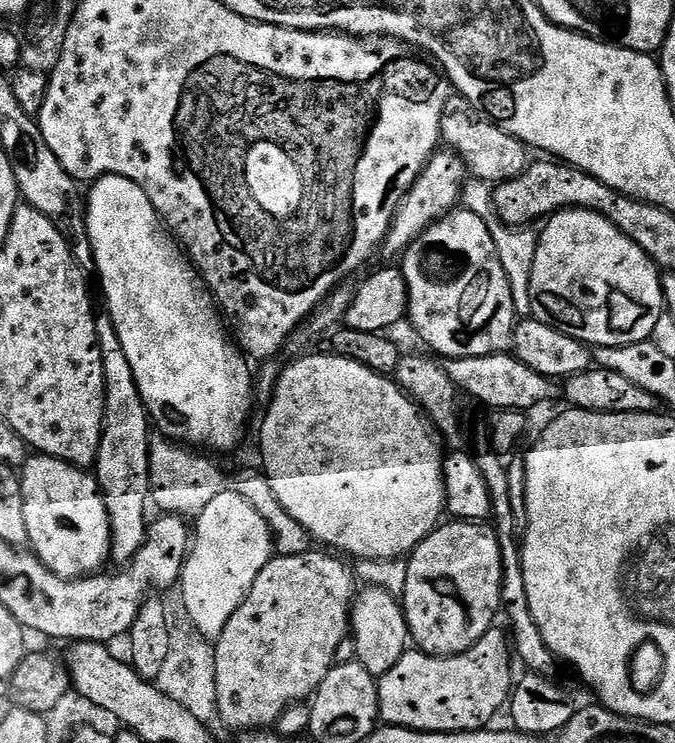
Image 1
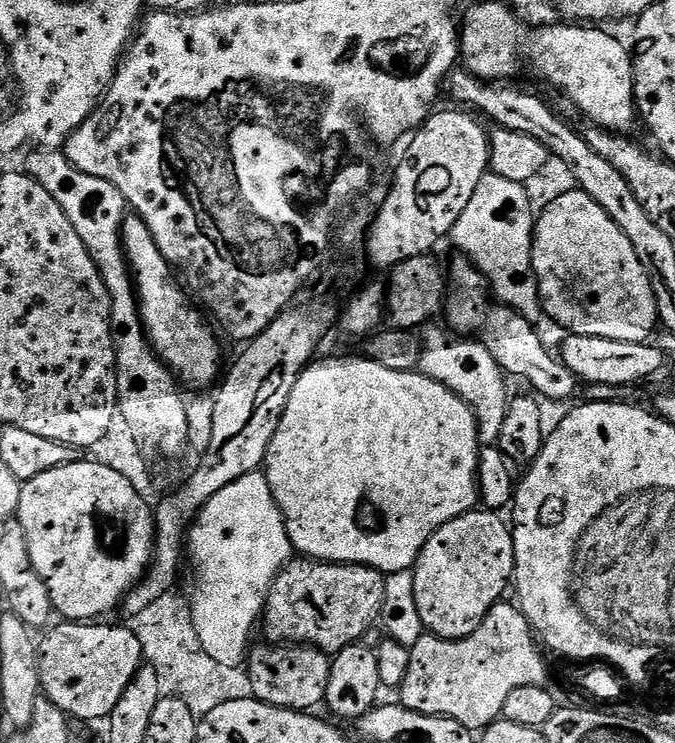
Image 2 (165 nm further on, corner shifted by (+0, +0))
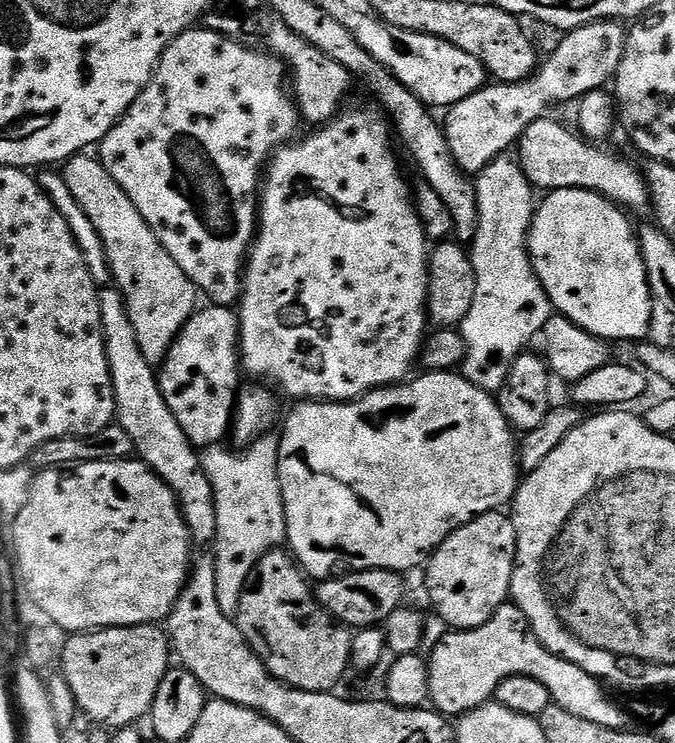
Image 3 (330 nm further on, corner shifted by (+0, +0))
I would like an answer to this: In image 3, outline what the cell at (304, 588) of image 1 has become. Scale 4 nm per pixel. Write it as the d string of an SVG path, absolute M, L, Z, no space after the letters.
M374 568L371 572L350 572L334 576L331 580L319 581L314 591L321 606L349 629L375 628L383 625L390 614L394 614L394 610L405 603L404 579L401 573Z

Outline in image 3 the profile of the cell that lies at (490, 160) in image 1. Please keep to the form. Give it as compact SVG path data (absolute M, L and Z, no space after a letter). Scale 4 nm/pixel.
M553 118L534 122L521 134L518 141L518 159L533 189L555 190L557 188L581 188L598 192L621 209L645 208L650 204L648 181L639 167L635 168L620 156L603 152L603 147L589 142L584 136L563 128Z

